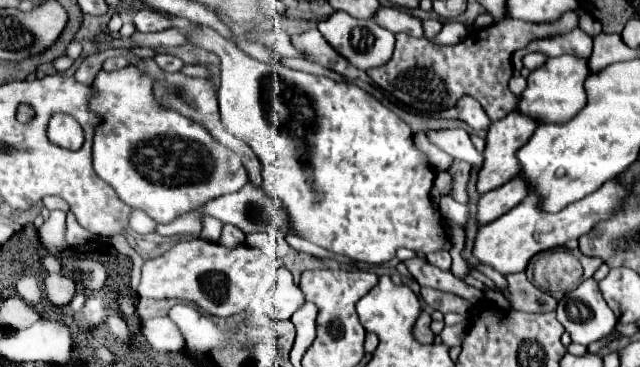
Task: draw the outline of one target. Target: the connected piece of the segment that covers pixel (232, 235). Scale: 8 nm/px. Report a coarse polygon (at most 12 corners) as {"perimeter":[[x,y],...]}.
{"perimeter":[[225,224],[219,242],[225,246],[245,244],[245,234]]}

